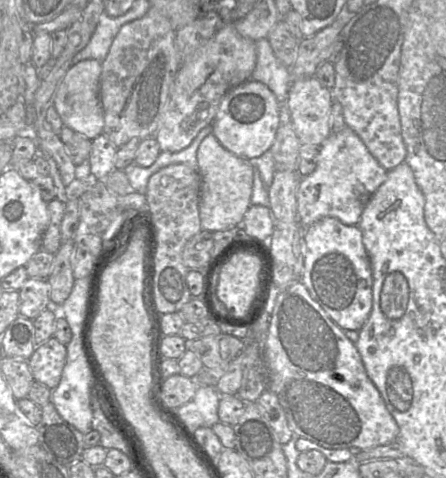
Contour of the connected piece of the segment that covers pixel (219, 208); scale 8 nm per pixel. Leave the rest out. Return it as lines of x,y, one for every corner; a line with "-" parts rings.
209,134
198,147
197,168
201,176
199,201
201,229
217,232
240,226
251,205
253,168
249,160
229,152
213,134

